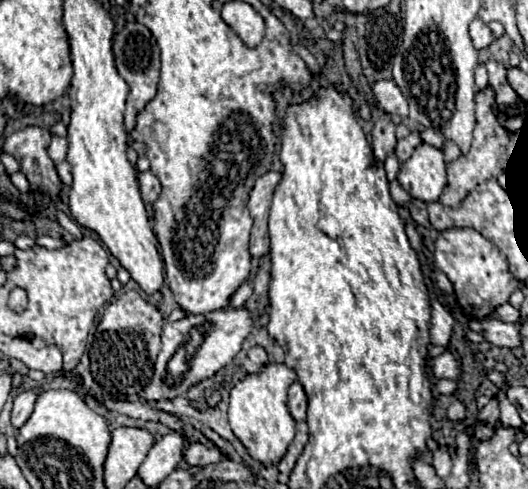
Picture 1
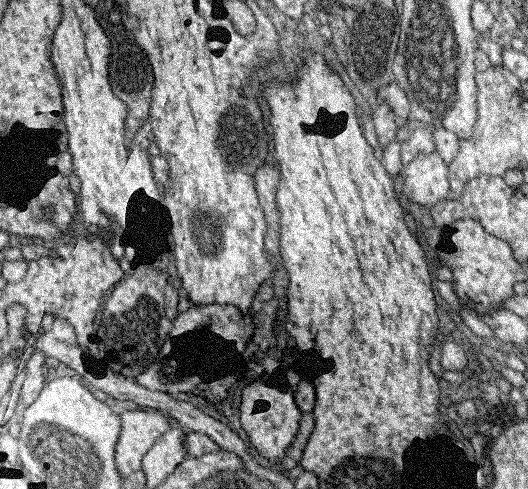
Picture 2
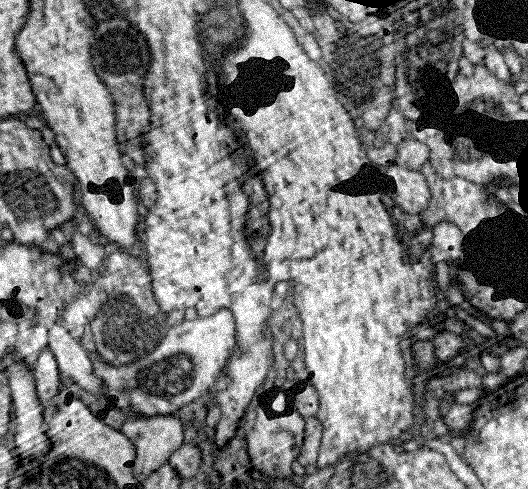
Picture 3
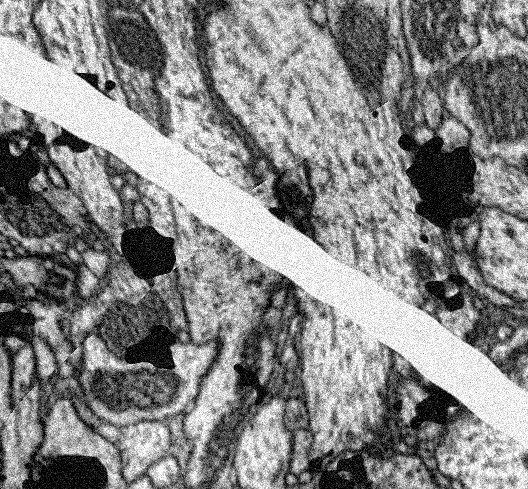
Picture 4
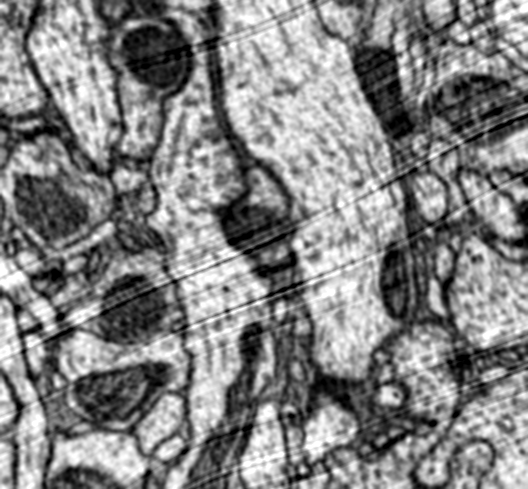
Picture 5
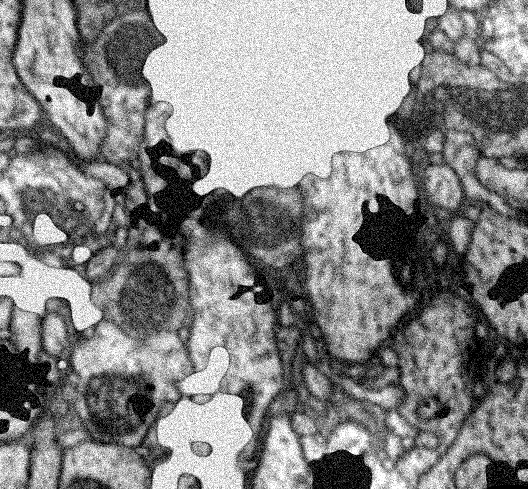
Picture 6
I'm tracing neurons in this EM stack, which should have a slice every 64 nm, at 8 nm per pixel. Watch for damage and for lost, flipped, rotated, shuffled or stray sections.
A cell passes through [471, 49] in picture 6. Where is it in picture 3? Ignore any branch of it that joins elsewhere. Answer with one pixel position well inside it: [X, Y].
[494, 60]

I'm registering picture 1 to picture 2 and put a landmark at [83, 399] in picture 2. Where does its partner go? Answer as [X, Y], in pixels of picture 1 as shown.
[76, 413]

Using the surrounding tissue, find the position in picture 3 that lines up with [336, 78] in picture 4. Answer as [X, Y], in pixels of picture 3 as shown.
[327, 101]

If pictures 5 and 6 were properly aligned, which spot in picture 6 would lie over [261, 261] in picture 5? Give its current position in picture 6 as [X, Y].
[267, 258]

